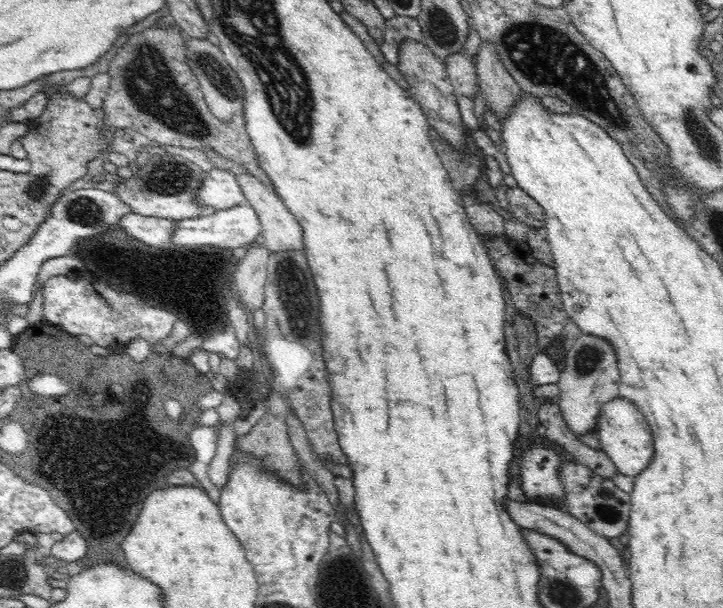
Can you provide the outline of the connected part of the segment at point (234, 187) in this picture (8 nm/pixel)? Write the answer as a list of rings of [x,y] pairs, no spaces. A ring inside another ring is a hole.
[[[218,167],[205,174],[197,190],[197,197],[206,213],[248,204],[236,181],[236,175]]]

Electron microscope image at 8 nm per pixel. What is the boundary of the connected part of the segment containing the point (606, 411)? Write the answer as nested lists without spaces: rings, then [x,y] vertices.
[[[623,397],[612,399],[601,406],[601,419],[595,437],[602,445],[602,451],[614,462],[618,472],[626,476],[636,476],[647,467],[653,457],[652,431],[640,409]]]

